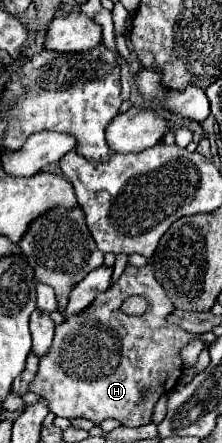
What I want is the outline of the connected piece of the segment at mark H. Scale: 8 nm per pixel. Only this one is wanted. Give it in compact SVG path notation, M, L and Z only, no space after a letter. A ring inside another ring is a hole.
M127 264L121 278L103 294L99 294L91 306L83 312L65 318L55 326L55 338L49 352L41 358L35 380L29 384L29 392L39 394L47 400L49 410L55 416L63 418L87 418L95 424L101 424L105 418L115 418L123 426L143 426L149 424L155 402L163 392L175 388L177 378L181 376L181 348L195 336L179 330L179 326L167 322L167 314L173 312L171 300L163 294L163 288L153 276L149 264L135 268ZM129 296L143 296L149 302L149 308L143 316L127 316L119 310L121 302Z

